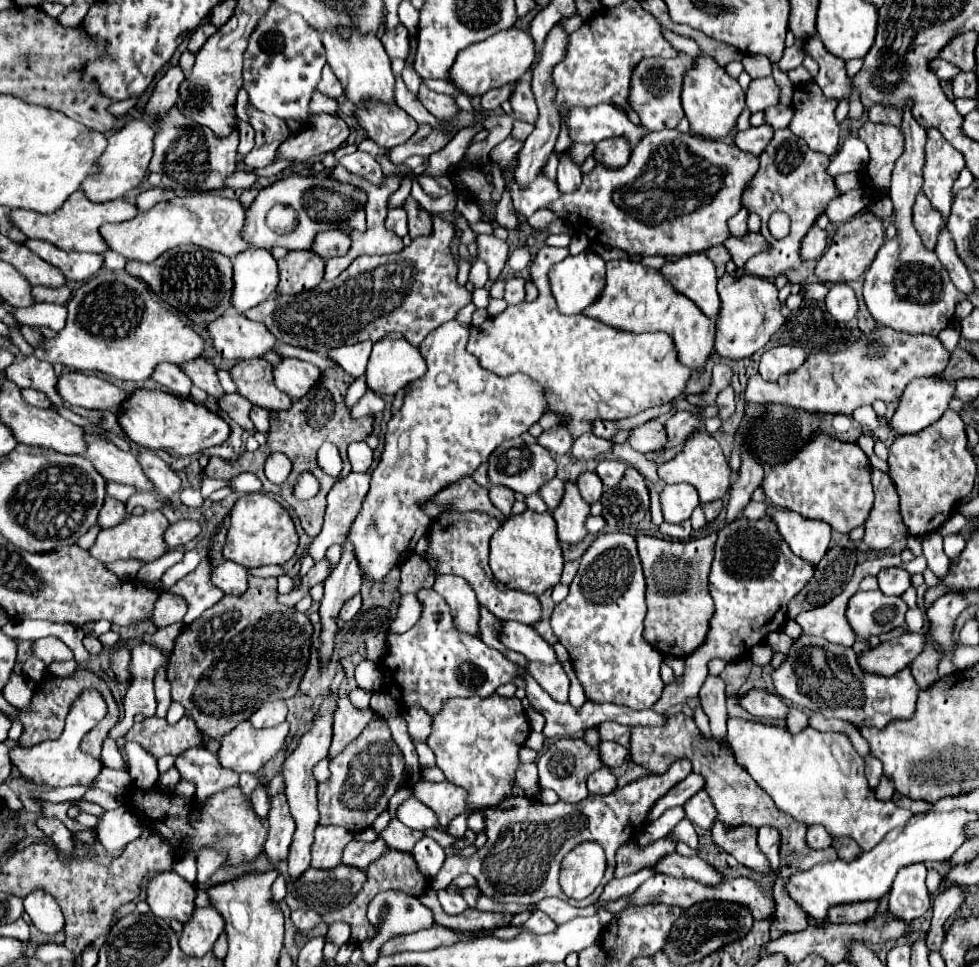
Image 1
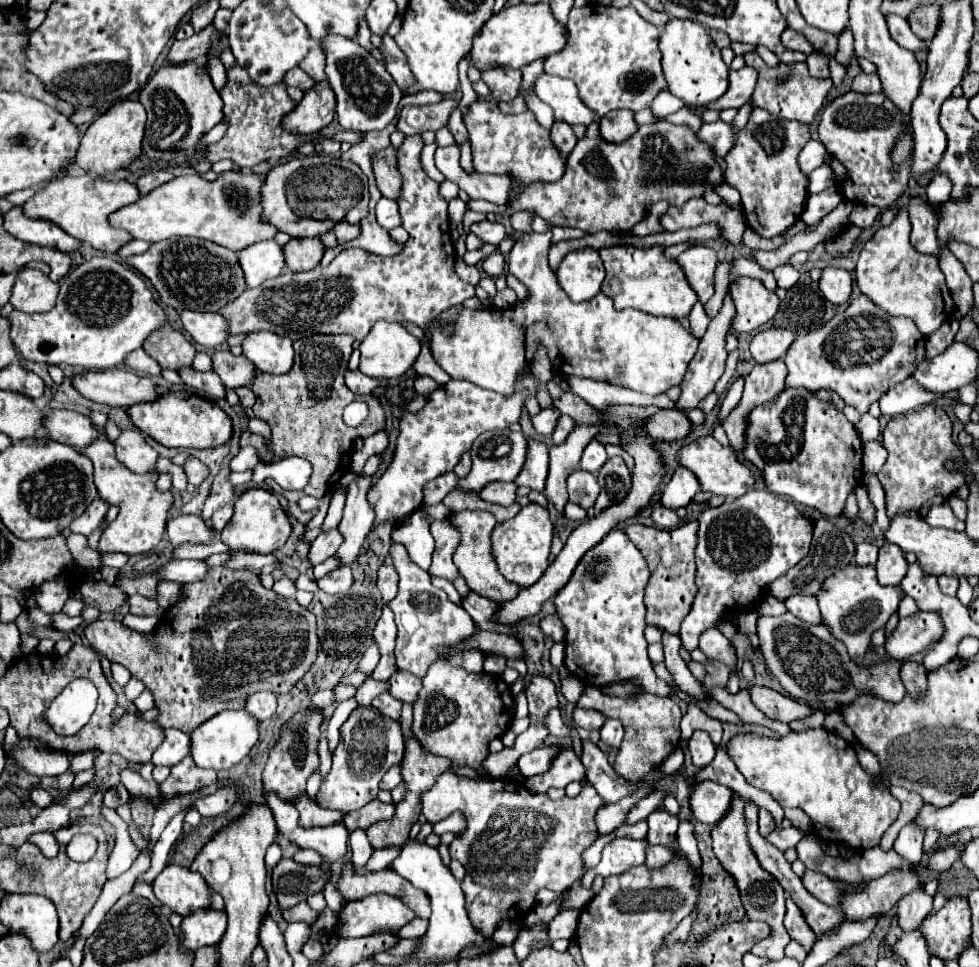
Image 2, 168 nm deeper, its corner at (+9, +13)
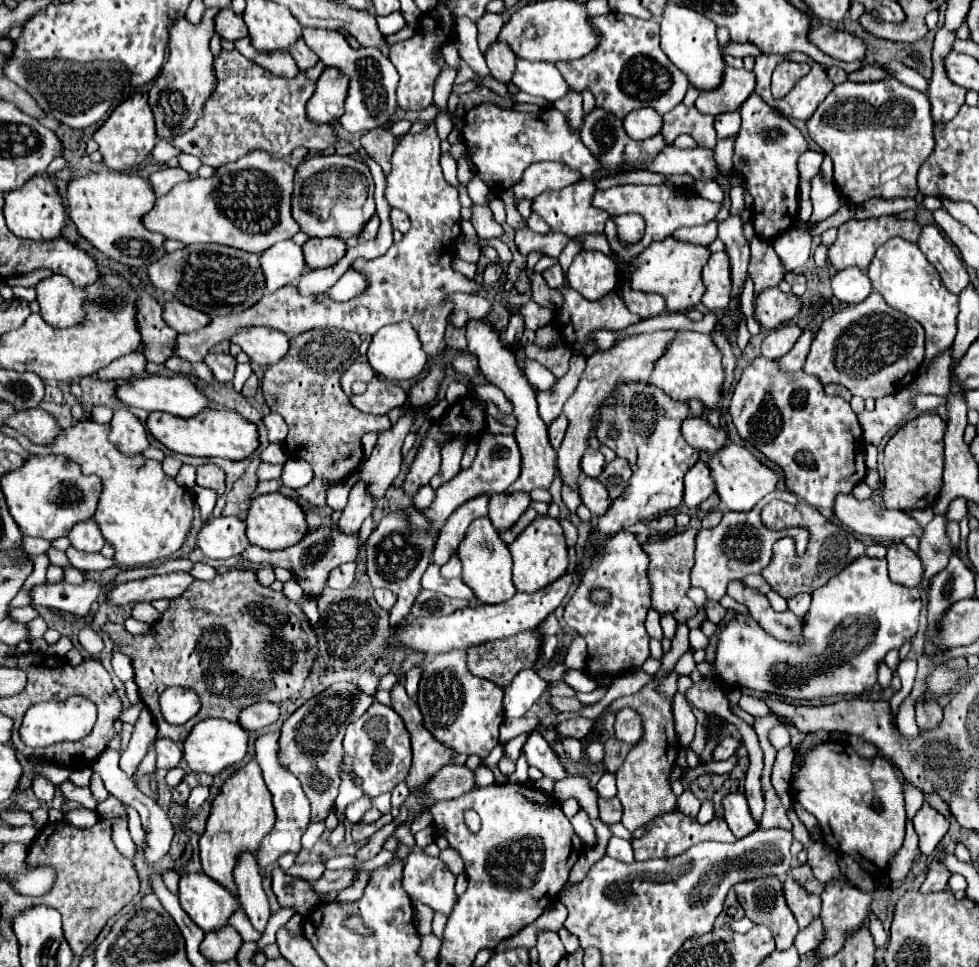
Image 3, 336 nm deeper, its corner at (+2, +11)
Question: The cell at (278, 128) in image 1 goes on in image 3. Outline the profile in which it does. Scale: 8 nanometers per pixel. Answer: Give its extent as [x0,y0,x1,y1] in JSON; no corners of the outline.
[169,51,339,169]

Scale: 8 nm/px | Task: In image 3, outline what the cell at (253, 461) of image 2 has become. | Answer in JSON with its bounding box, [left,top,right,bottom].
[261,443,287,465]

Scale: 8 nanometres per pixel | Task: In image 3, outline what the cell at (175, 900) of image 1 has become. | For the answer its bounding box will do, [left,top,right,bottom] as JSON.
[179,873,239,931]

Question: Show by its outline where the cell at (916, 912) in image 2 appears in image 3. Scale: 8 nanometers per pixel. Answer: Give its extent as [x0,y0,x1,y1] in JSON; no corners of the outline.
[919,853,951,895]

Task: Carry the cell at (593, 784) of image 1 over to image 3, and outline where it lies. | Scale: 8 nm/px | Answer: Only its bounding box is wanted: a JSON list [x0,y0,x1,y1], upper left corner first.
[523,729,569,781]

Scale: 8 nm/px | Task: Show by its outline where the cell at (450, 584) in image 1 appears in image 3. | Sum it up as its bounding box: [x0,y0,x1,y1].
[433,495,489,567]

